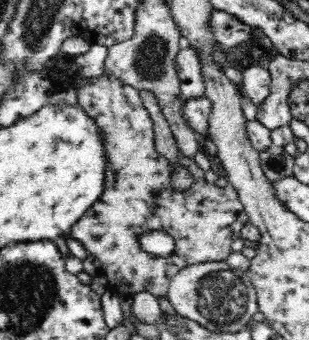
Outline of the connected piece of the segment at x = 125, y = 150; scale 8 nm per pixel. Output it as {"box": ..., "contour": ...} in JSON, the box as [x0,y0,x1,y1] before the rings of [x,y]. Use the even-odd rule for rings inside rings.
{"box":[66,69,250,296],"contour":[[[104,69],[97,77],[85,78],[76,88],[76,94],[78,104],[87,110],[87,114],[97,119],[101,130],[105,132],[111,163],[106,169],[107,185],[103,197],[71,226],[66,235],[79,241],[87,254],[95,255],[101,260],[101,273],[108,279],[109,287],[123,293],[149,291],[156,296],[165,296],[171,278],[179,269],[205,261],[227,260],[232,253],[233,241],[242,238],[243,228],[250,223],[239,192],[230,184],[220,189],[204,181],[204,171],[195,161],[180,156],[177,163],[170,163],[161,158],[154,149],[153,123],[142,102],[139,89],[125,83],[122,77]],[[179,170],[185,170],[193,181],[187,190],[177,190],[173,186],[173,177]],[[149,229],[162,229],[175,238],[176,247],[171,257],[159,258],[141,251],[137,244],[137,235]]]}

